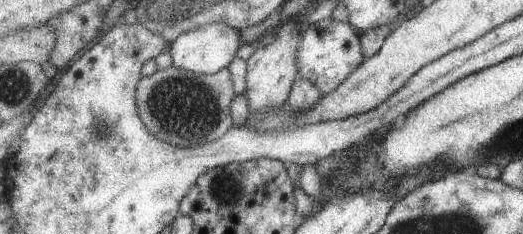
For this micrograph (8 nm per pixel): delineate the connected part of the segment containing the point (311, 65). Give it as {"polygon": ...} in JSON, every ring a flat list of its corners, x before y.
{"polygon":[[331,18,307,25,296,49,296,73,310,81,321,96,328,95,363,61,359,37,360,33,348,23,340,23]]}

